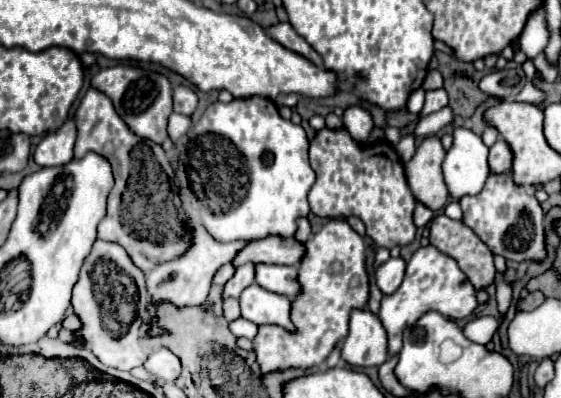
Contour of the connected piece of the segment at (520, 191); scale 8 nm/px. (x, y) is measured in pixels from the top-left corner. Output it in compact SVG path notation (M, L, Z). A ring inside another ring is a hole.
M490 175L484 189L474 197L462 197L464 225L468 225L494 255L512 261L542 261L544 251L544 211L528 187L512 185L512 175Z

